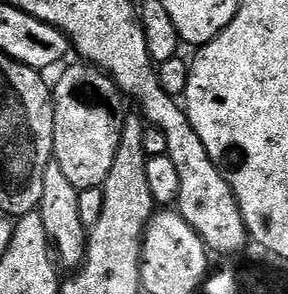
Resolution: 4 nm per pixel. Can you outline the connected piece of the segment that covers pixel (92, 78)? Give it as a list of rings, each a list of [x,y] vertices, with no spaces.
[[[77,61],[74,67],[62,73],[52,92],[55,117],[53,159],[77,191],[104,188],[111,165],[115,165],[115,153],[127,118],[126,100],[118,91],[117,82],[100,67]]]

